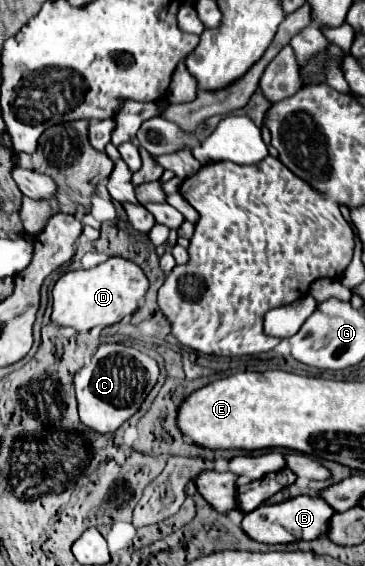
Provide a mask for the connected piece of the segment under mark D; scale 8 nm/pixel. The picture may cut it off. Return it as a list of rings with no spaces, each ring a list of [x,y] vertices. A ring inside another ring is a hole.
[[[109,258],[91,270],[71,270],[53,286],[51,322],[57,326],[75,328],[77,332],[85,332],[95,326],[117,324],[127,314],[135,312],[139,300],[145,298],[147,288],[149,282],[143,270],[125,258]]]

